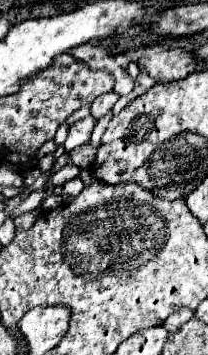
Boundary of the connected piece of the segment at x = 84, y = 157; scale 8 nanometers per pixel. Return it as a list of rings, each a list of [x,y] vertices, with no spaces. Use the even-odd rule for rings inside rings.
[[[87,143],[87,145],[83,145],[83,147],[75,149],[75,151],[71,151],[69,155],[71,155],[71,165],[77,165],[81,169],[93,165],[93,145],[91,143]]]

